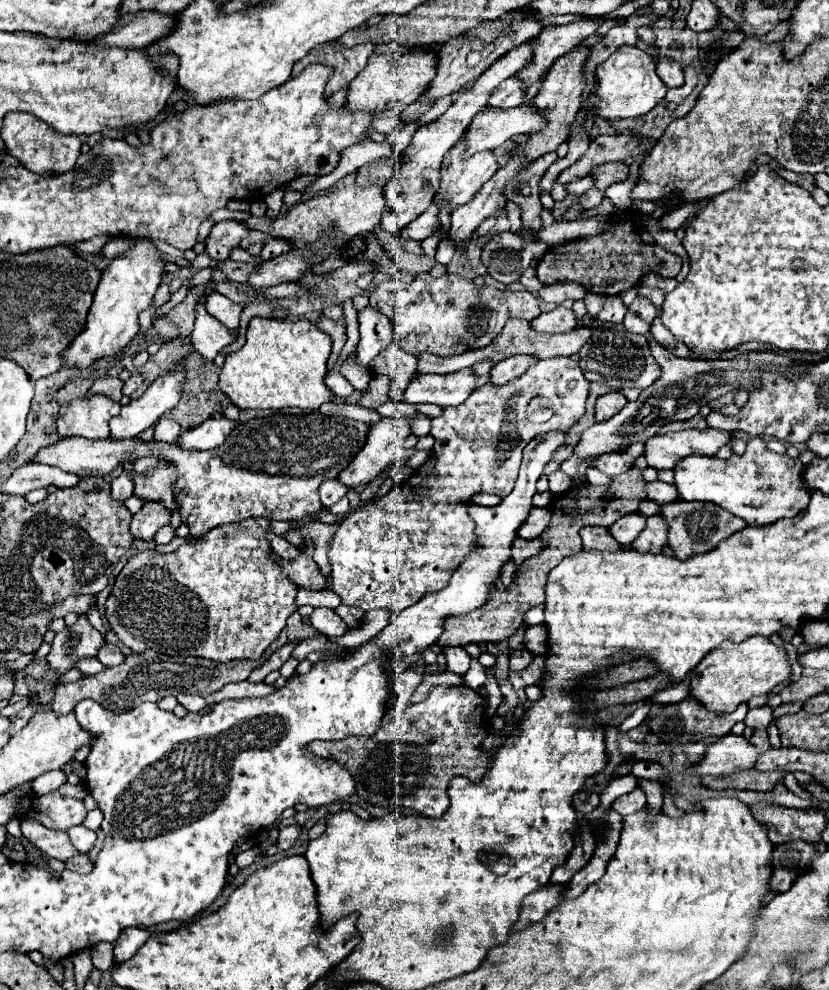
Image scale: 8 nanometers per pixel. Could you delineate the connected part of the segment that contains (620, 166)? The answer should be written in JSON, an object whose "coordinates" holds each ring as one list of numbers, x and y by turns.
{"coordinates":[[613,162,613,164,603,164,593,172,593,178,597,180,597,190,605,190,613,182,623,182,629,178,629,166,625,162]]}

